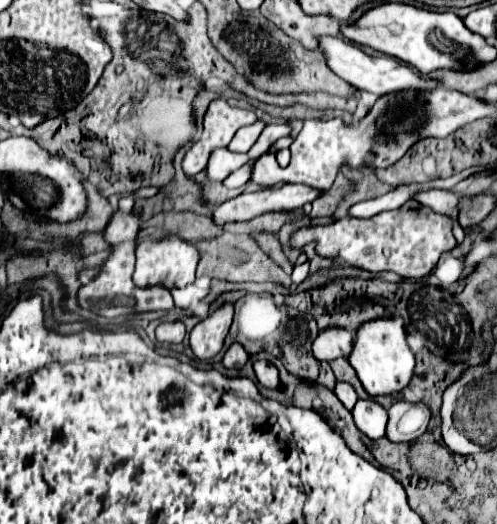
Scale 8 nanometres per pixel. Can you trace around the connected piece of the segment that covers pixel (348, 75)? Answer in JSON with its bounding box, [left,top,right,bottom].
[318,35,438,95]

